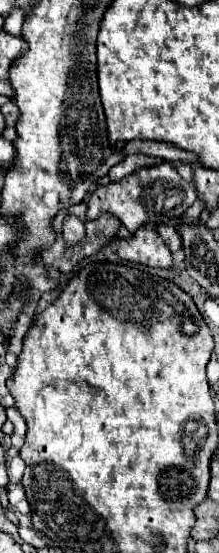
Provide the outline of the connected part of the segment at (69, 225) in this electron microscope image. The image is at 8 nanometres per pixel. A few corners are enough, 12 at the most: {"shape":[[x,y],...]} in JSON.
{"shape":[[66,215],[62,233],[68,245],[84,239],[84,223]]}

